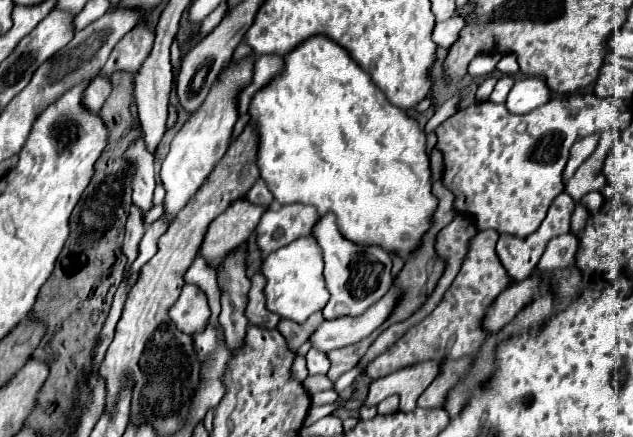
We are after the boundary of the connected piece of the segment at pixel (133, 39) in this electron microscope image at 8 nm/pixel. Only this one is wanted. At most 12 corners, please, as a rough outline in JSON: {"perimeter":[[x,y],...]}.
{"perimeter":[[140,23],[113,48],[99,74],[137,72],[155,30]]}

